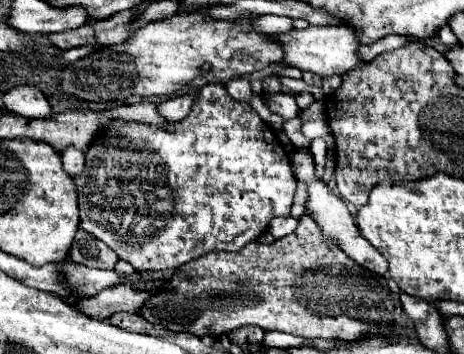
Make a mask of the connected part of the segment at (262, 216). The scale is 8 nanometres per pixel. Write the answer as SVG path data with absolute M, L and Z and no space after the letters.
M213 82L199 90L189 116L179 124L145 124L145 122L123 122L123 120L109 120L105 128L97 134L93 144L85 150L85 168L79 176L75 176L75 186L79 194L79 228L93 234L95 238L103 240L109 248L117 252L117 256L125 262L129 262L137 272L163 272L179 268L193 258L199 258L201 254L223 250L223 252L237 252L245 244L255 242L259 236L263 236L269 230L269 222L275 216L290 216L291 200L295 194L295 176L289 164L289 156L283 150L283 146L277 140L275 130L261 120L261 116L251 108L249 102L233 100L225 88L225 82Z

